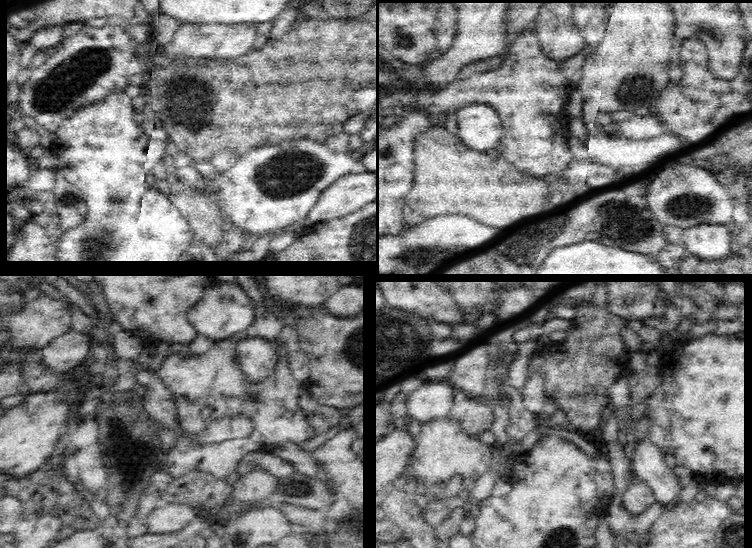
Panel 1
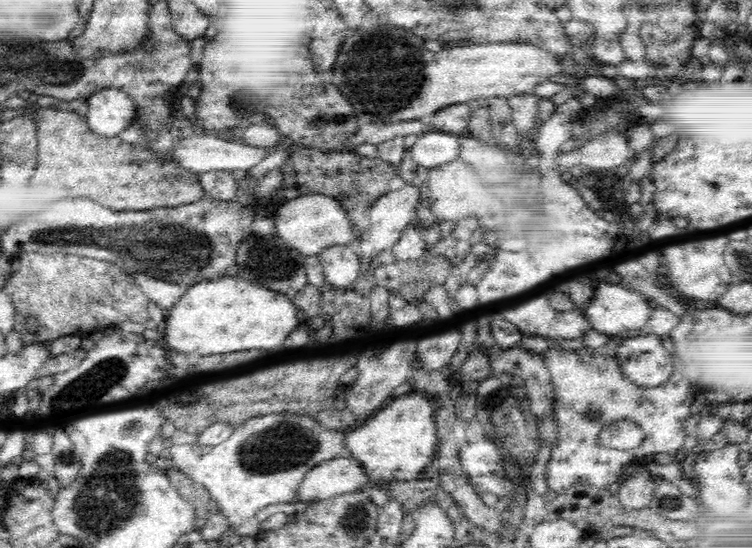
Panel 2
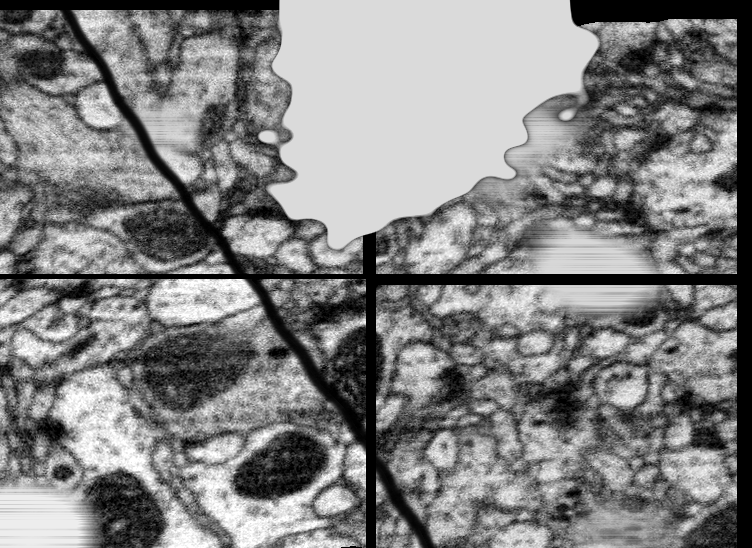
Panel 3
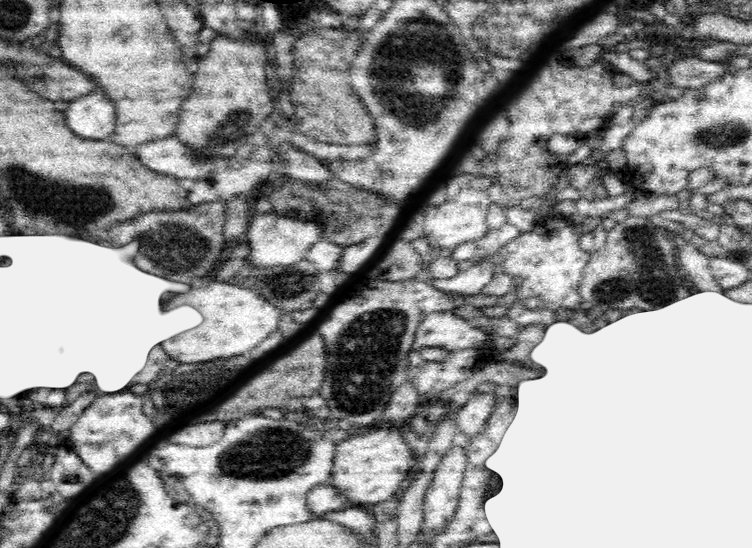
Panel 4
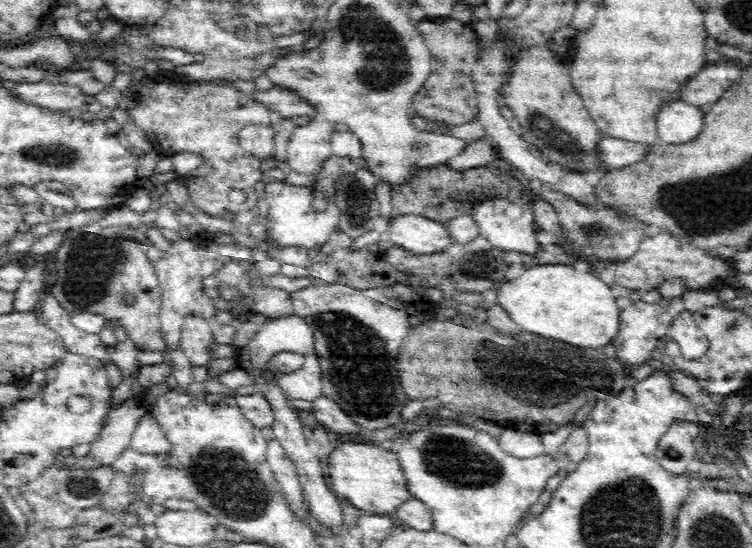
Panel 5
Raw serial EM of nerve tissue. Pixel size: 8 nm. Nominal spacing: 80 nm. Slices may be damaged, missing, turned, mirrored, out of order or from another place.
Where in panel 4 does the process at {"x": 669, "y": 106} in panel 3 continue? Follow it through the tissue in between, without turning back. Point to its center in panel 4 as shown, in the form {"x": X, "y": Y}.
{"x": 686, "y": 72}

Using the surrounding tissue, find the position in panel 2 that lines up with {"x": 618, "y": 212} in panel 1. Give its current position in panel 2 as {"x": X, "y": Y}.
{"x": 256, "y": 243}

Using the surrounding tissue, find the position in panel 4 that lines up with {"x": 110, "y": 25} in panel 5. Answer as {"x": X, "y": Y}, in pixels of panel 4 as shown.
{"x": 646, "y": 0}

